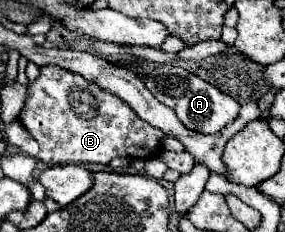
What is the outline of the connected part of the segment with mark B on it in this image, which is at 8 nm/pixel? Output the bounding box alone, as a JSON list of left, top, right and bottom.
[18,66,164,166]

